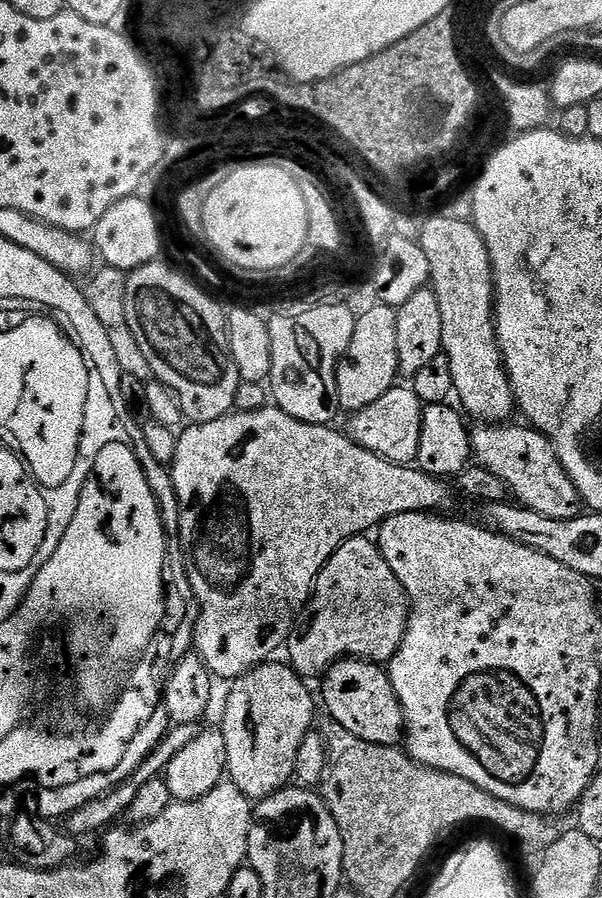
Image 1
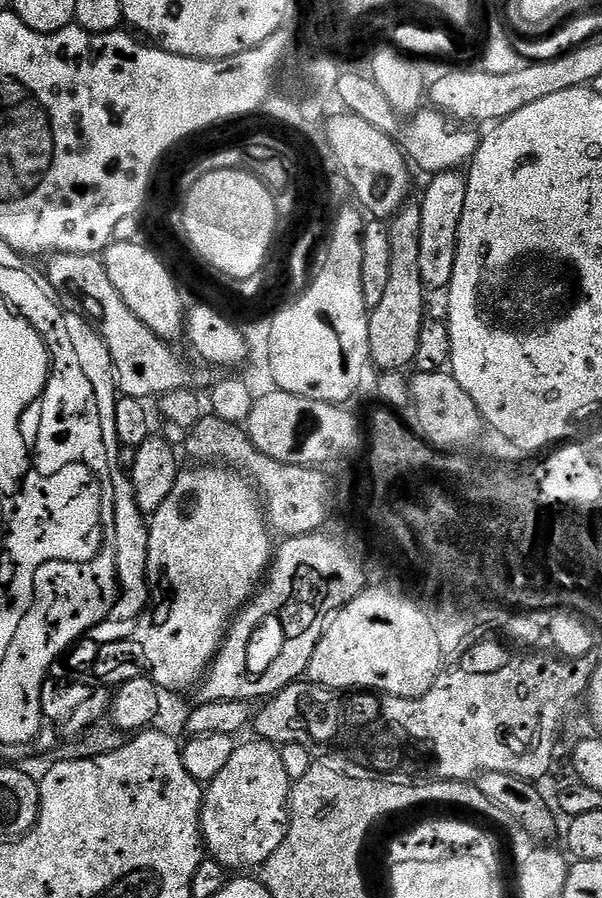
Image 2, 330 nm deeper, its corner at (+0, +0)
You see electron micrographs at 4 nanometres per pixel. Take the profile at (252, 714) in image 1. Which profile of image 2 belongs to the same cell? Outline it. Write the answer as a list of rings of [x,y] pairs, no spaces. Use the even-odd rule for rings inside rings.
[[[259,738],[253,744],[241,743],[230,754],[230,762],[204,788],[204,804],[200,808],[200,830],[211,859],[222,862],[229,870],[259,869],[282,846],[288,833],[290,815],[290,781],[283,766],[281,749]]]

